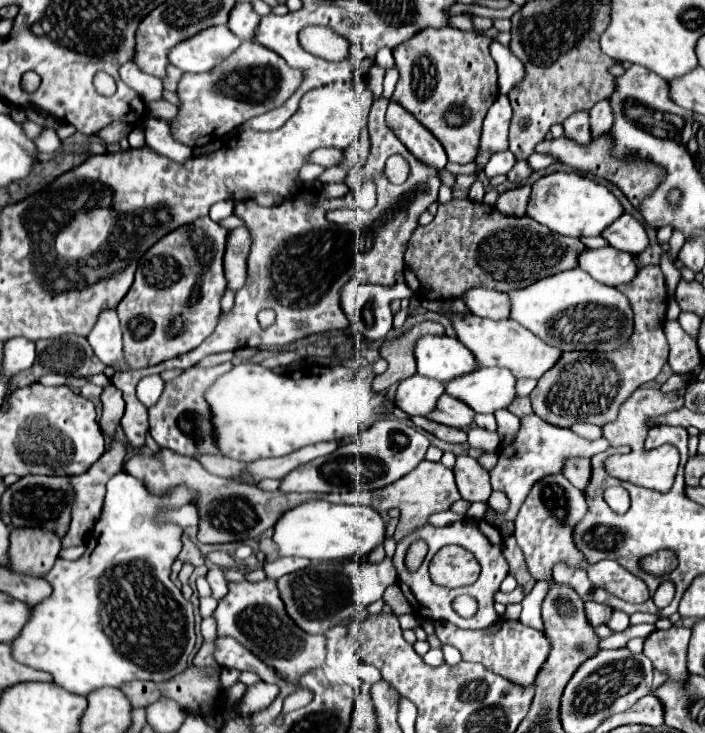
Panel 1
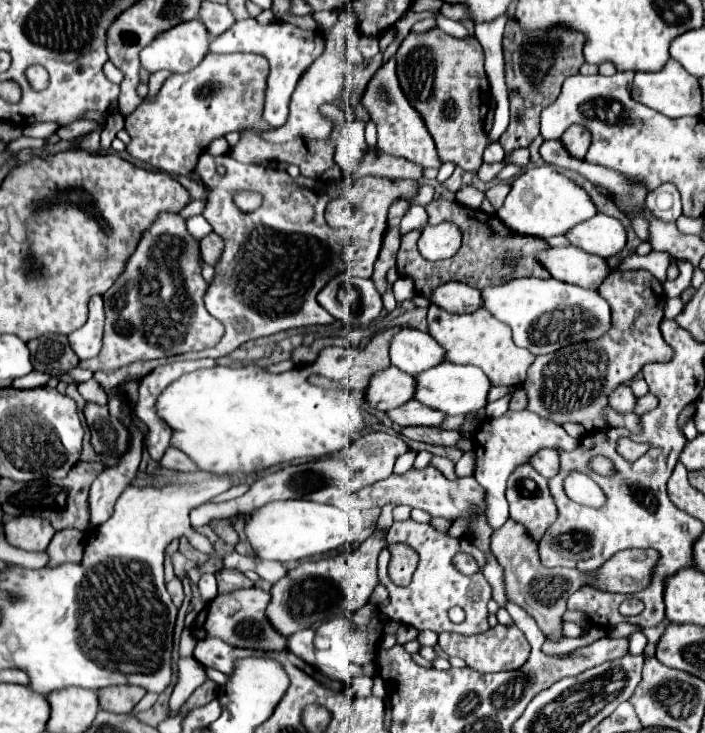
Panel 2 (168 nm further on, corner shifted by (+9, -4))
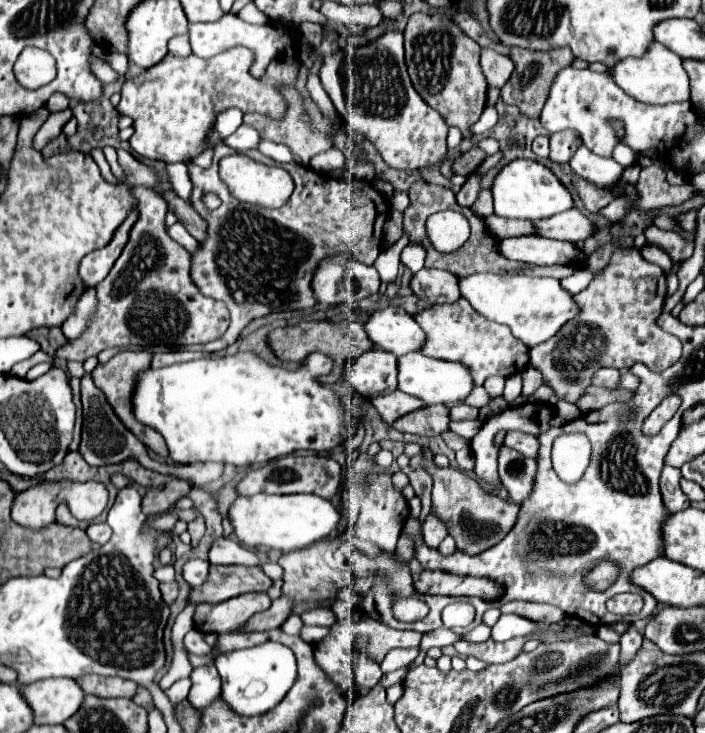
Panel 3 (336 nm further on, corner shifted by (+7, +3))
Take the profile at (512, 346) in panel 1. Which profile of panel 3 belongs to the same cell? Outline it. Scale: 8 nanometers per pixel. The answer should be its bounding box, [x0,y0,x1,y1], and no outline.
[414,299,530,385]

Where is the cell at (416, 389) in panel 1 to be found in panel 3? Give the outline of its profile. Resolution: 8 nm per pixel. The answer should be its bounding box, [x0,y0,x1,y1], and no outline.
[346,349,398,399]

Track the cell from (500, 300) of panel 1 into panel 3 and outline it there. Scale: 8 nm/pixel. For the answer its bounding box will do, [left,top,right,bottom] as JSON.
[412,269,460,305]

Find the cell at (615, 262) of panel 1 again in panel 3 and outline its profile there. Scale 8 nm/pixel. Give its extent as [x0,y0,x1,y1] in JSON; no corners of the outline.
[496,235,586,265]

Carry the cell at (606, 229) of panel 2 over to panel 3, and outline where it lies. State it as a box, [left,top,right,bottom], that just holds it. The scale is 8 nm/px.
[534,209,598,241]

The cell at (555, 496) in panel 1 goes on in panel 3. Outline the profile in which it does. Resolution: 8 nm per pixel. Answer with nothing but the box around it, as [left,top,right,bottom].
[498,447,536,505]

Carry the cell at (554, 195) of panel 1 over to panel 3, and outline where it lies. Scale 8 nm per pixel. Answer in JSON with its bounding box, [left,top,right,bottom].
[492,159,574,219]

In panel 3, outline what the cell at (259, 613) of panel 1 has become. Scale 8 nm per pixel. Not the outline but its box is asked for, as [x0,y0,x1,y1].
[194,593,272,633]

